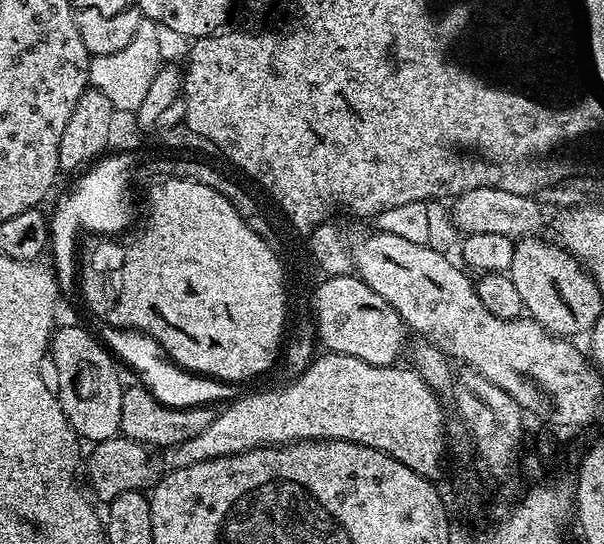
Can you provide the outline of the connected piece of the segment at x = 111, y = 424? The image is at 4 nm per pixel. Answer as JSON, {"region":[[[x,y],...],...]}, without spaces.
{"region":[[[70,324],[55,331],[48,356],[51,361],[54,359],[54,372],[58,375],[56,403],[64,410],[79,437],[83,441],[97,442],[119,435],[122,430],[120,410],[124,383],[118,373],[119,365],[103,341],[97,335],[94,337],[88,329]]]}

